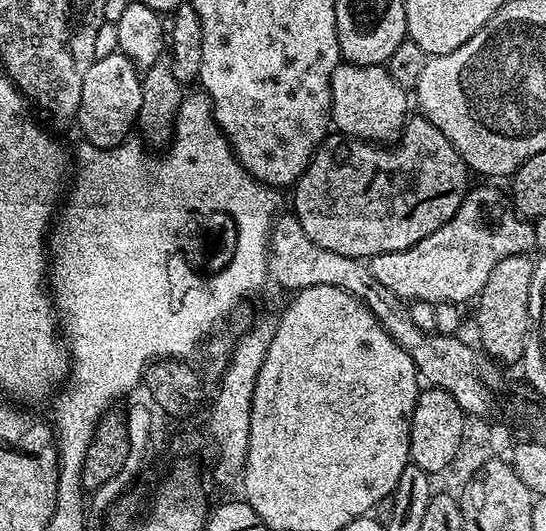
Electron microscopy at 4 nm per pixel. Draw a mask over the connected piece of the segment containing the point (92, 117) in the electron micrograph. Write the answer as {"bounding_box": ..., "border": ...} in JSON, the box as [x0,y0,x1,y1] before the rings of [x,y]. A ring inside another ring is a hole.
{"bounding_box":[75,53,142,147],"border":[[[119,53],[95,59],[90,69],[86,69],[86,81],[82,81],[82,101],[76,110],[75,122],[80,123],[80,131],[84,134],[81,136],[93,147],[116,147],[133,134],[142,106],[141,78],[138,68],[125,55]]]}

